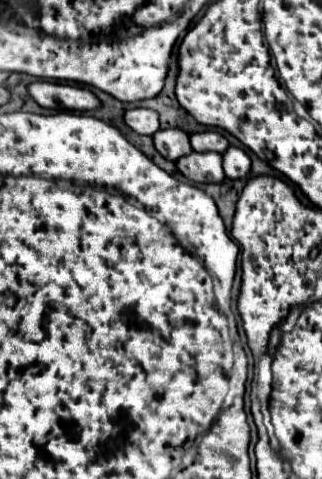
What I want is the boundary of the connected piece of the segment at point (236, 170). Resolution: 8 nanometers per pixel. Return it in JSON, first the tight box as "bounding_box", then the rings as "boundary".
{"bounding_box":[224,146,250,178],"boundary":[[[230,146],[224,152],[224,174],[226,178],[244,178],[250,172],[250,158],[242,148]]]}

